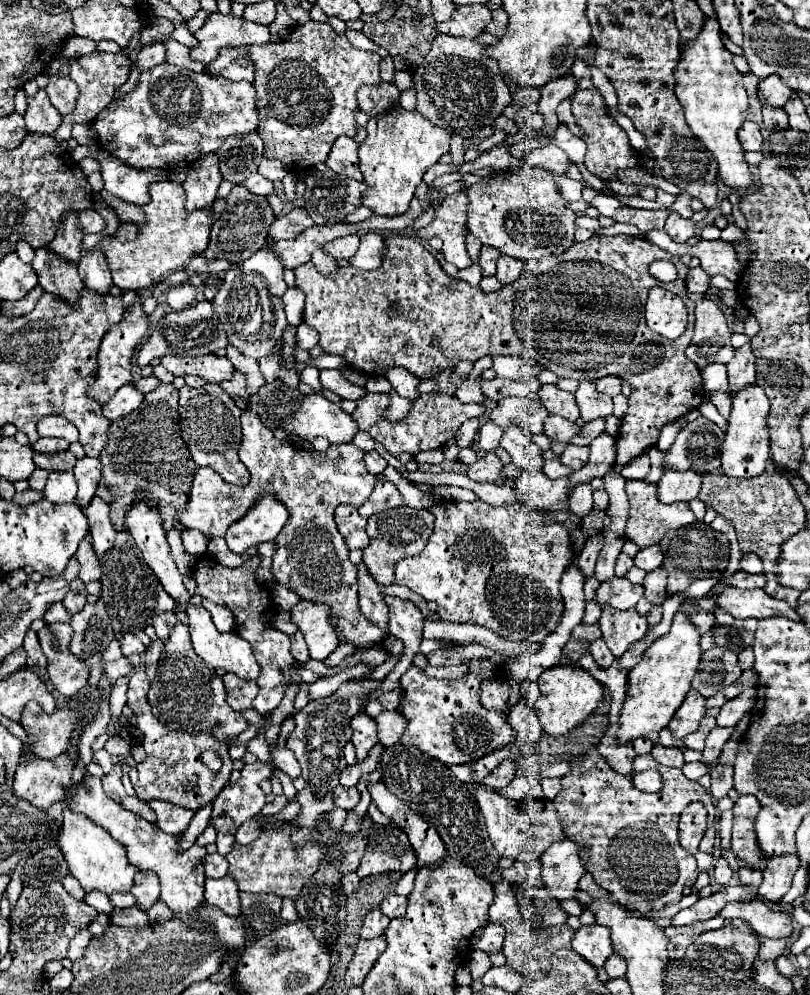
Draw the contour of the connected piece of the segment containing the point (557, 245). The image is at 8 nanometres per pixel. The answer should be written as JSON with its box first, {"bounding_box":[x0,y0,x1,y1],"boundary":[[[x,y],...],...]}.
{"bounding_box":[466,163,576,261],"boundary":[[[522,163],[520,169],[510,171],[508,175],[498,175],[494,179],[474,183],[466,191],[466,197],[468,197],[468,229],[484,245],[498,249],[502,255],[528,261],[528,259],[540,259],[544,255],[564,253],[574,243],[576,213],[566,207],[568,201],[560,195],[558,185],[554,183],[554,175],[546,167]]]}

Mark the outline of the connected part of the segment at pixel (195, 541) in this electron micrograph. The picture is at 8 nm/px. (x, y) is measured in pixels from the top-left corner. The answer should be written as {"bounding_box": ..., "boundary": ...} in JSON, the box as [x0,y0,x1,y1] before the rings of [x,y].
{"bounding_box":[182,529,208,555],"boundary":[[[184,529],[184,533],[182,533],[182,543],[184,543],[184,549],[186,549],[186,553],[190,553],[190,555],[202,555],[204,551],[206,551],[206,543],[208,543],[208,537],[204,537],[204,535],[200,535],[198,531],[194,531],[194,529]]]}

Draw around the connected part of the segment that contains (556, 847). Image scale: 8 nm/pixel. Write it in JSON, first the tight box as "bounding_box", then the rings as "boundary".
{"bounding_box":[540,839,586,901],"boundary":[[[570,839],[558,841],[550,845],[548,851],[540,857],[542,863],[542,881],[548,889],[548,895],[554,901],[574,899],[574,891],[578,889],[580,877],[586,873],[576,843]]]}

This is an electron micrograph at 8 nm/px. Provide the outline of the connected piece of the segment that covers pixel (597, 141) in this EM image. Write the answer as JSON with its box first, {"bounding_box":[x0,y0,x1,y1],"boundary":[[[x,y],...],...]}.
{"bounding_box":[572,89,638,181],"boundary":[[[578,89],[576,97],[572,101],[572,115],[576,117],[576,123],[580,125],[580,129],[586,131],[586,137],[584,137],[584,141],[588,145],[588,151],[584,157],[586,169],[600,179],[614,181],[618,169],[638,167],[638,157],[628,141],[626,131],[616,121],[612,121],[604,109],[606,109],[606,105],[604,105],[604,99],[600,97],[598,89],[590,89],[590,91]]]}

